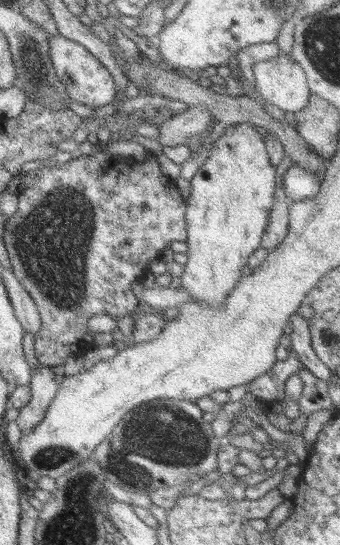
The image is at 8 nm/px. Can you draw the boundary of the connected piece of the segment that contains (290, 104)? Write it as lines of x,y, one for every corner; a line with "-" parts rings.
279,53
273,58
255,62
251,70
253,79
255,79
254,89
259,93
259,97
268,104
289,113
296,113
307,104
310,92
307,88
306,77
299,64
295,63
295,60
289,55

